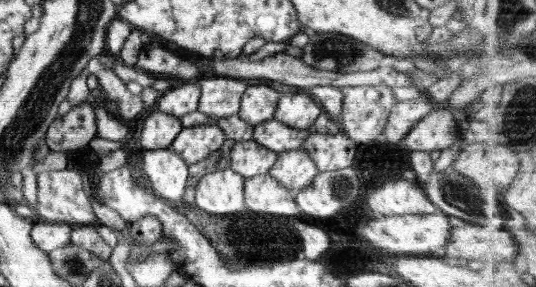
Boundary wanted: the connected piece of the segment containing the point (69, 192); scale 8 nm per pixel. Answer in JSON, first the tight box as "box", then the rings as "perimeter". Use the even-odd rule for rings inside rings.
{"box":[34,170,99,227],"perimeter":[[[74,170],[57,173],[48,171],[37,174],[38,206],[34,209],[37,220],[47,223],[64,223],[74,227],[99,225],[96,215],[82,188],[82,176]]]}

